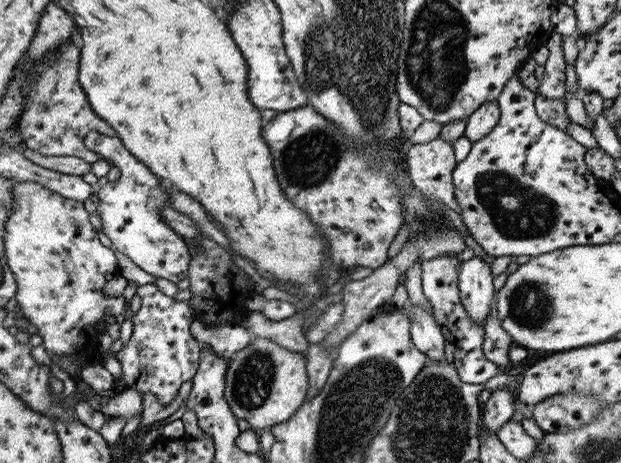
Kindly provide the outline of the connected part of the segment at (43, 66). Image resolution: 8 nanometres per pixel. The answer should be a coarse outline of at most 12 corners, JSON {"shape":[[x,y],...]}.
{"shape":[[79,47],[32,68],[18,132],[43,156],[100,156],[84,136],[116,132],[78,83]]}

